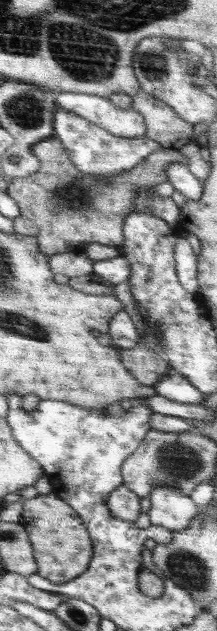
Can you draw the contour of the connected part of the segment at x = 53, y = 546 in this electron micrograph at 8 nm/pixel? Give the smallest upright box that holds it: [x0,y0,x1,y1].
[21,494,93,583]

